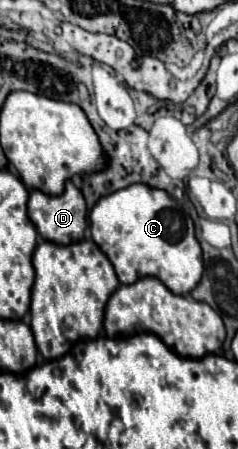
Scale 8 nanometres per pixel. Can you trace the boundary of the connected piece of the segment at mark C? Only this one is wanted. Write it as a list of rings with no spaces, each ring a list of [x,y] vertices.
[[[130,185],[102,197],[90,213],[90,233],[92,241],[112,261],[122,285],[136,283],[142,277],[156,277],[174,295],[186,295],[202,277],[202,249],[194,233],[194,223],[166,191]]]

